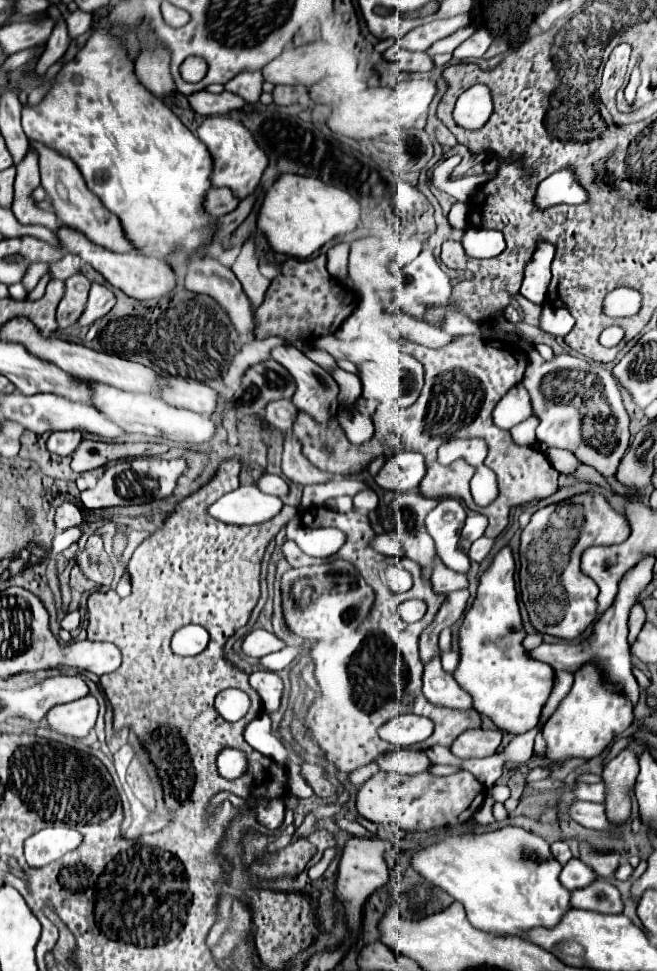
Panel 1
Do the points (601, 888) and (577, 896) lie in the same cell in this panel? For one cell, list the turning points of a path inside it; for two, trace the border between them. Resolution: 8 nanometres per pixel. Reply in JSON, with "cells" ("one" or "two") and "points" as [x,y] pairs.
{"cells":"one","points":[[589,893]]}

